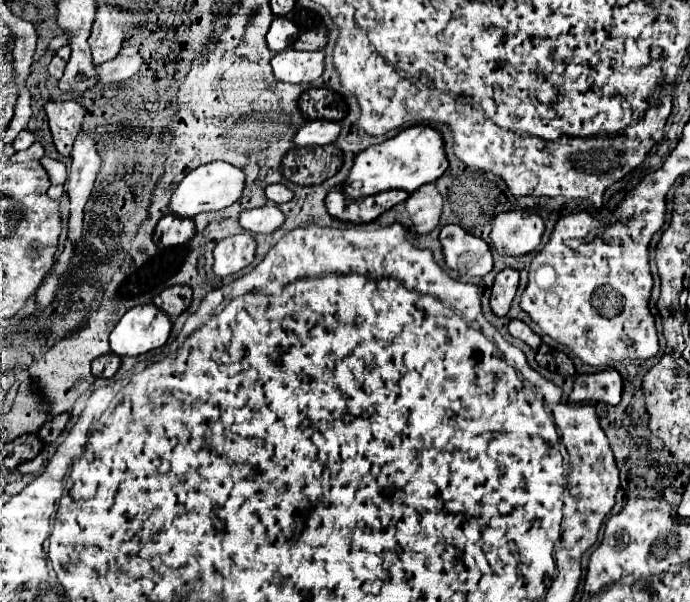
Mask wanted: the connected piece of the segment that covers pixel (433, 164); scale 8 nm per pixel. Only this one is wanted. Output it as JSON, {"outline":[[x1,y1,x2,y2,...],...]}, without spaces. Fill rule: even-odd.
{"outline":[[411,126,403,132,399,132,397,136,359,152,355,156,349,176,341,188,343,188,345,196,355,198,355,200,379,194,385,188,387,190,397,188,397,190,405,190,411,194,419,186,437,180,447,170,447,166,449,166,449,162,443,152,441,134,431,126]]}

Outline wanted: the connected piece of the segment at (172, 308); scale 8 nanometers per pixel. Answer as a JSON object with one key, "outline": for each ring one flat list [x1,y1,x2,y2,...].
{"outline":[[171,286,171,288,163,290,161,294,157,294,153,298,153,304,175,320,181,312,185,312,189,308,191,288,189,286]]}

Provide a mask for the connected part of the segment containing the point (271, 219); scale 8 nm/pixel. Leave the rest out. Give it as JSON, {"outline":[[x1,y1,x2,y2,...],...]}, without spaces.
{"outline":[[261,206,249,208,239,214,239,226,249,232,273,232,283,224,283,214,277,206]]}

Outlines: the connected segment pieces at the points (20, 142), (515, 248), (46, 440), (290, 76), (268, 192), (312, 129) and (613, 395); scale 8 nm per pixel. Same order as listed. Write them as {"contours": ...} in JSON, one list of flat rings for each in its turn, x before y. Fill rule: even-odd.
{"contours":[[[23,130,23,132,17,134,17,138,15,138,15,142,13,142,13,148,15,148,17,152,19,152,19,150,27,150,33,142,35,142,35,136,33,136,31,132]],[[513,210,501,212,491,230,493,248,505,258,517,258,533,252,543,236,543,220,535,212]],[[67,412,55,416,53,420,49,420,49,422,45,422,45,424,41,426,41,430,37,432,37,436,43,440,43,444,53,444,53,442,59,438,59,434,63,432,67,420,69,420,69,414,67,414]],[[289,48,273,56,271,68,275,78,281,82,313,82,323,72,323,52,297,52]],[[269,184,265,188,265,196,267,196,269,202,283,204,283,202,289,202,293,198,293,192,285,184]],[[307,120,293,136,295,146,323,146,335,142,339,136,339,122,331,120]],[[607,368,595,374,577,376,569,400,571,402,599,400,605,404,619,404,621,390,623,390,623,380,619,372,613,368]]]}

